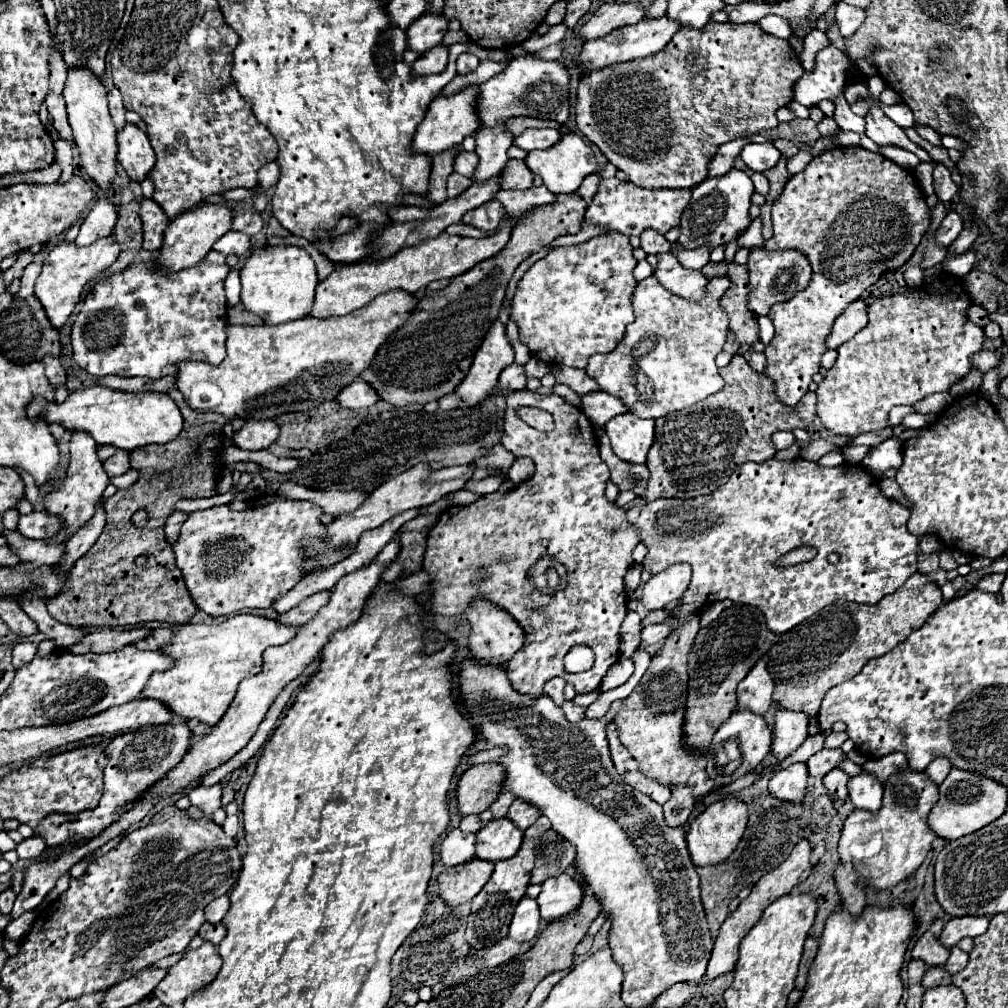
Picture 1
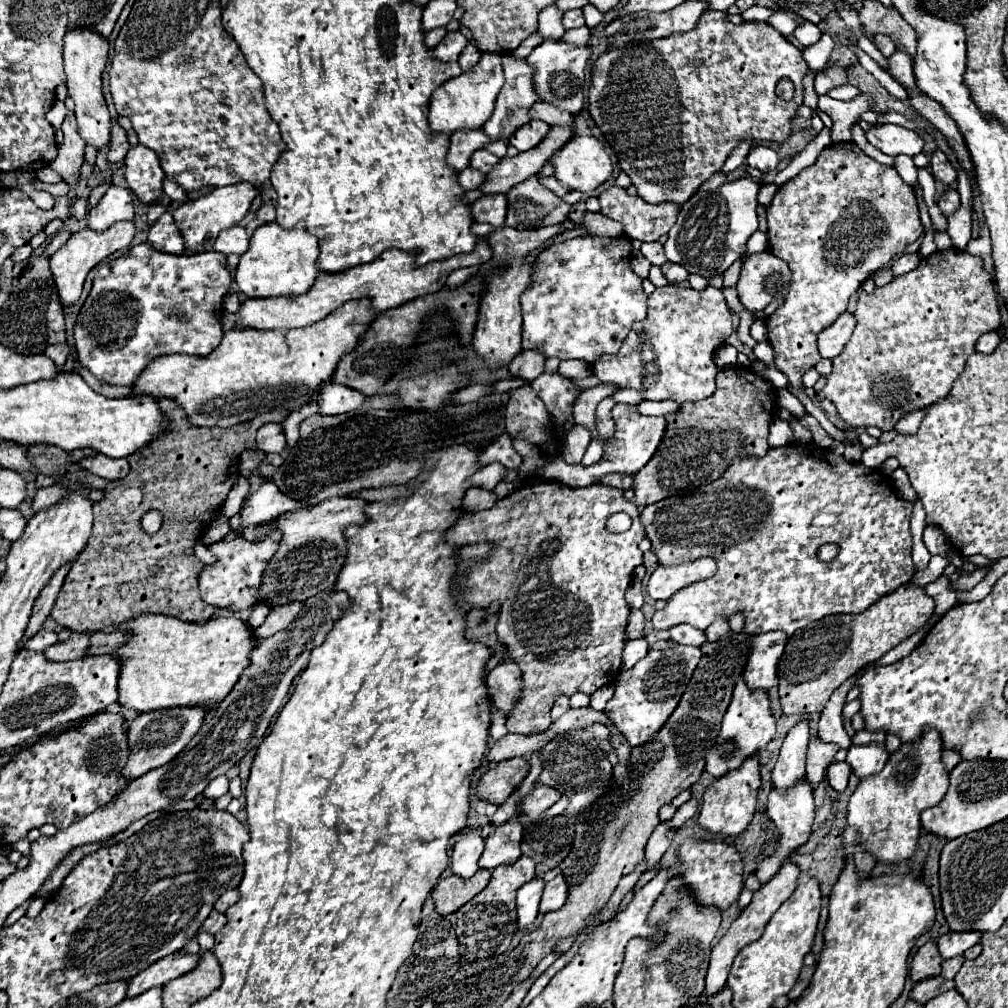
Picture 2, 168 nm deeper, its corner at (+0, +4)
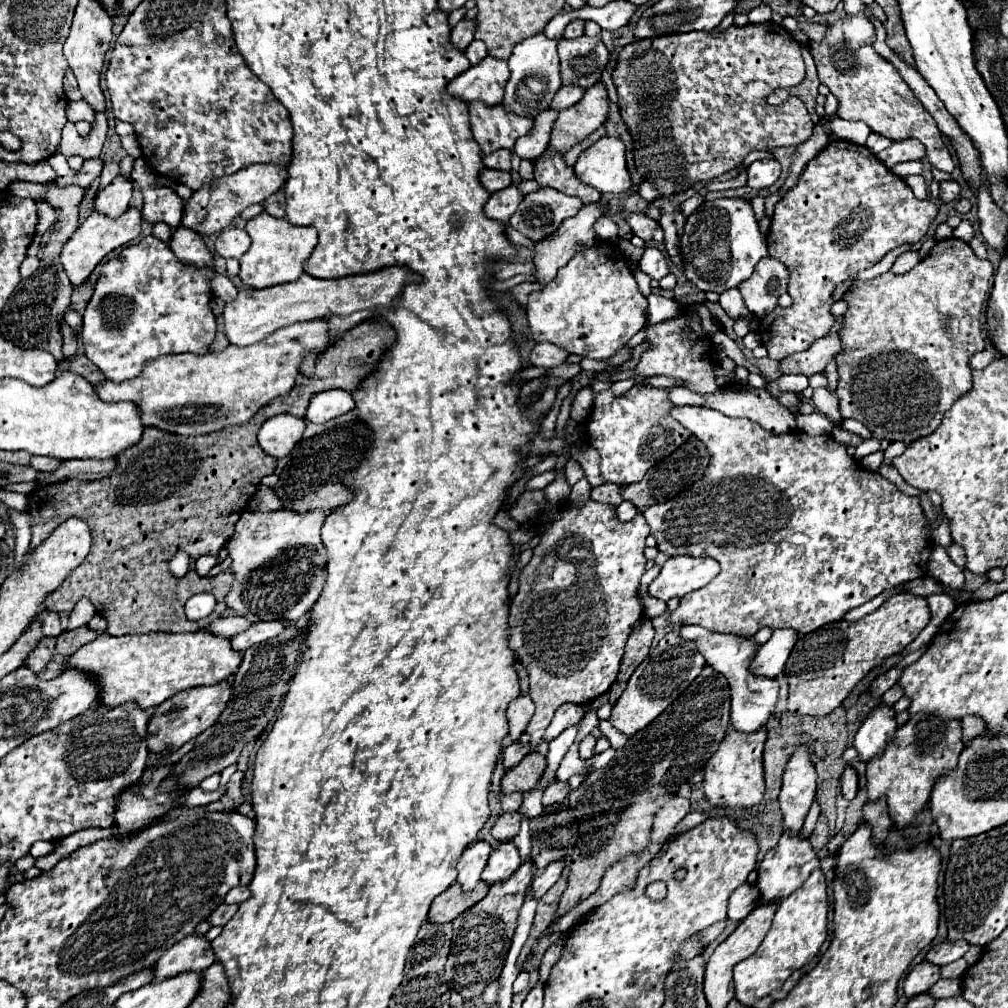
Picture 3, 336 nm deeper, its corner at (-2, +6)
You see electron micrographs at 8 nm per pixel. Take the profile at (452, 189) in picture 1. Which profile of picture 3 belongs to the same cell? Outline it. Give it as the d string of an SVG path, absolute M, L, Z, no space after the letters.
M483 170L481 172L481 184L489 192L499 192L513 184L513 172L501 172L501 170Z

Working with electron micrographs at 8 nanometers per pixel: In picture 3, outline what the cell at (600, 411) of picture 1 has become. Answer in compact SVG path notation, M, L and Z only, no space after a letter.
M675 406L673 408L673 418L681 422L689 432L693 432L709 450L709 466L703 474L701 480L697 480L693 486L689 486L683 494L677 498L651 506L643 516L651 528L651 536L657 540L657 548L667 554L667 556L679 556L679 554L689 554L689 556L709 556L721 564L721 572L717 574L715 580L711 580L705 588L687 594L681 598L681 604L677 610L673 610L671 624L681 626L681 624L699 624L707 630L713 632L733 632L733 634L745 634L753 636L765 626L771 628L793 628L797 632L811 632L817 630L823 624L837 622L845 616L855 606L861 606L875 598L877 594L891 590L899 584L911 582L915 578L925 576L929 556L933 550L933 542L927 538L925 532L925 522L923 522L923 510L919 504L919 498L905 496L895 484L891 484L887 478L883 478L879 472L869 472L861 464L855 464L855 460L845 452L845 446L835 442L831 434L821 434L821 436L809 436L801 430L787 432L787 434L773 434L761 428L757 422L751 422L749 418L729 418L723 414L717 414L717 410L709 408L691 408L691 406Z

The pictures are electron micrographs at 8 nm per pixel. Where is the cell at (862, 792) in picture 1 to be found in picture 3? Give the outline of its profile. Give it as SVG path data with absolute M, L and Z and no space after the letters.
M875 706L855 734L853 746L859 752L859 758L863 762L869 762L873 756L881 754L885 744L891 742L895 730L895 710L891 706Z

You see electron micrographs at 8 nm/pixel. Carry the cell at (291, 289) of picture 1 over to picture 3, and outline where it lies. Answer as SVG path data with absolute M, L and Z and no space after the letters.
M267 212L255 216L245 226L251 236L251 248L239 258L239 278L251 288L267 288L285 282L293 282L303 274L303 262L317 246L317 230L313 226L295 226L285 218L275 218Z

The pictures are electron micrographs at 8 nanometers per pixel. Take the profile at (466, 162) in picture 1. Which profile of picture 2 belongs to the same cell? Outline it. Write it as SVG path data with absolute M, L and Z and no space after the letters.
M479 150L479 152L473 152L469 166L475 168L475 170L479 170L479 172L483 172L483 174L487 174L497 162L499 162L497 156L493 156L493 154L487 152L487 150Z

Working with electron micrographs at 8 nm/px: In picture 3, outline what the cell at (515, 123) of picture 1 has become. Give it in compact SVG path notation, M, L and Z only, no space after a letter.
M565 84L565 86L555 94L555 98L553 98L553 102L551 102L551 108L553 108L553 110L565 110L565 108L577 104L583 94L585 94L585 90L579 88L577 84Z

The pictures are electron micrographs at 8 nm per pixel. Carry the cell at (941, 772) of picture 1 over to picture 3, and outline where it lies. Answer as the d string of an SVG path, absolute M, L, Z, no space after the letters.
M965 716L963 718L963 742L971 742L975 736L979 736L985 730L985 720L981 716Z

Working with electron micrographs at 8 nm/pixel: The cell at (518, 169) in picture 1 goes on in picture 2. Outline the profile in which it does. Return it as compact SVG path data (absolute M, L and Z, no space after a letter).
M531 176L507 194L507 220L505 226L527 230L527 228L543 228L559 224L569 214L569 204L559 200L551 190L543 188L537 176Z

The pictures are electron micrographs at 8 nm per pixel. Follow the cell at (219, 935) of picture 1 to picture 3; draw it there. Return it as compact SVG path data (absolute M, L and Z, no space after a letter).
M223 902L223 904L209 916L209 924L211 924L211 926L225 926L225 924L233 918L233 914L237 912L237 908L239 908L237 904L225 904L225 902Z

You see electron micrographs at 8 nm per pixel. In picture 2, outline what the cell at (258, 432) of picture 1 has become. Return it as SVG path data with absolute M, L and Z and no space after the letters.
M265 424L257 430L257 448L261 452L281 452L285 448L285 436L281 424Z

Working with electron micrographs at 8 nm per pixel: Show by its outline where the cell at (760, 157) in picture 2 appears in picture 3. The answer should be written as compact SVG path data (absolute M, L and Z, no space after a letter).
M775 158L757 160L747 170L747 186L755 190L769 188L779 178L779 174L781 174L781 164Z

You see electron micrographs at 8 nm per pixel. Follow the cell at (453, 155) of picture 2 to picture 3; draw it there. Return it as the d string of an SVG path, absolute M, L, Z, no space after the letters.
M473 102L469 104L469 114L475 142L481 146L483 154L501 148L511 150L517 138L525 136L533 128L533 118L509 112L503 104L487 106L483 102Z

